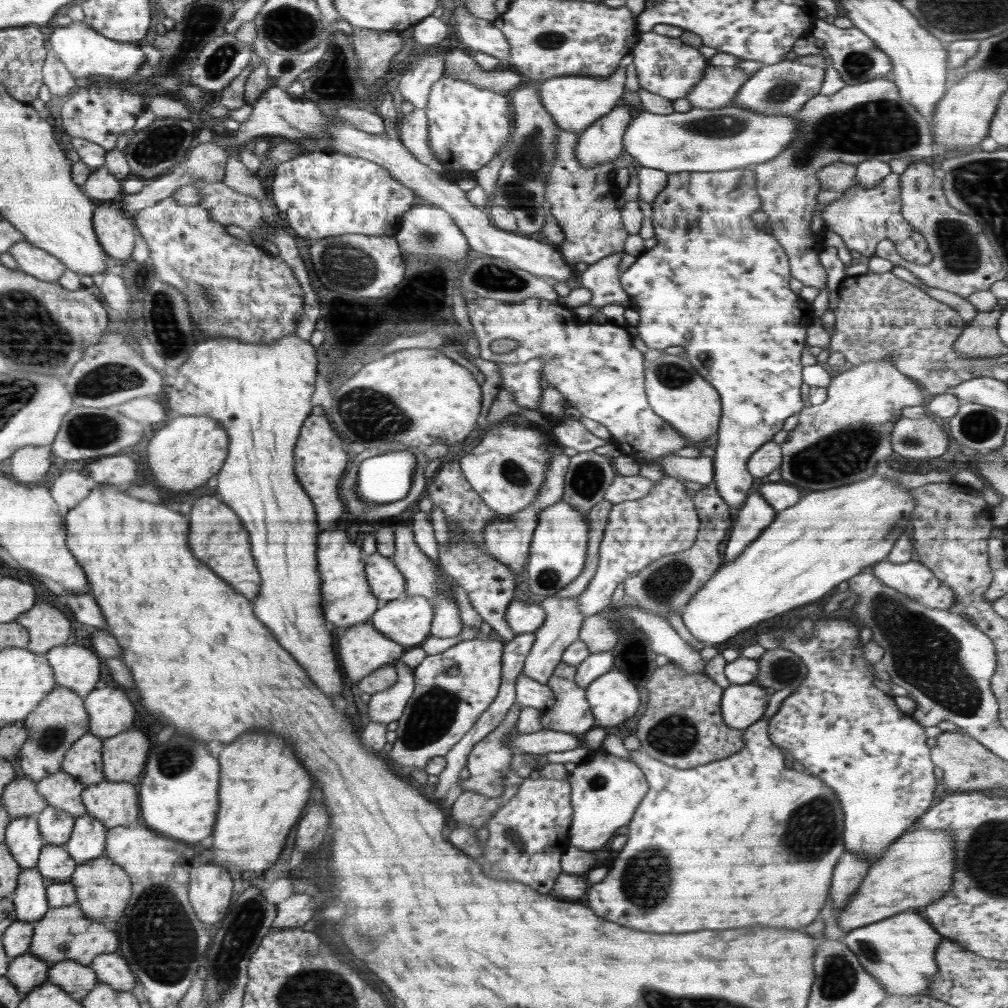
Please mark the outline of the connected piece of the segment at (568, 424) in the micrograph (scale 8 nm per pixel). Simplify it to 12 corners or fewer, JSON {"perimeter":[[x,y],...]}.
{"perimeter":[[566,419],[554,428],[569,452],[590,452],[614,443],[590,433],[580,421]]}

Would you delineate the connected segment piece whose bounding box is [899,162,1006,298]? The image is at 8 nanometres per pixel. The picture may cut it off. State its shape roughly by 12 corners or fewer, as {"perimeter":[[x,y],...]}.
{"perimeter":[[900,174],[901,214],[927,240],[930,287],[968,297],[1006,274],[982,226],[948,205],[941,174]]}

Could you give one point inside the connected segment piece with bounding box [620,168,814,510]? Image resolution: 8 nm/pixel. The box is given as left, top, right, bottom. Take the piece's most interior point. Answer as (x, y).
(715, 283)

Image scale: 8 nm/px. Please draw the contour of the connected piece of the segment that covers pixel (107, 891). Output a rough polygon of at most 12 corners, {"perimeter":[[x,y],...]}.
{"perimeter":[[104,854],[71,882],[92,921],[112,924],[133,894],[129,874]]}

